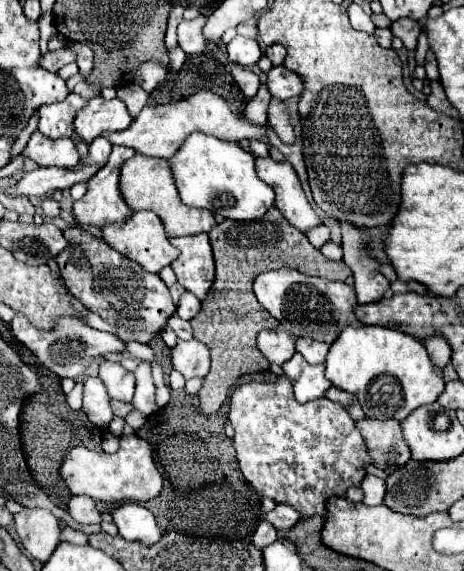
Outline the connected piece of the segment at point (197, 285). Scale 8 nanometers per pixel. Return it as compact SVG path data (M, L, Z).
M207 233L191 237L175 237L171 245L181 249L181 255L171 263L177 281L191 291L199 301L205 299L215 277L215 263Z

